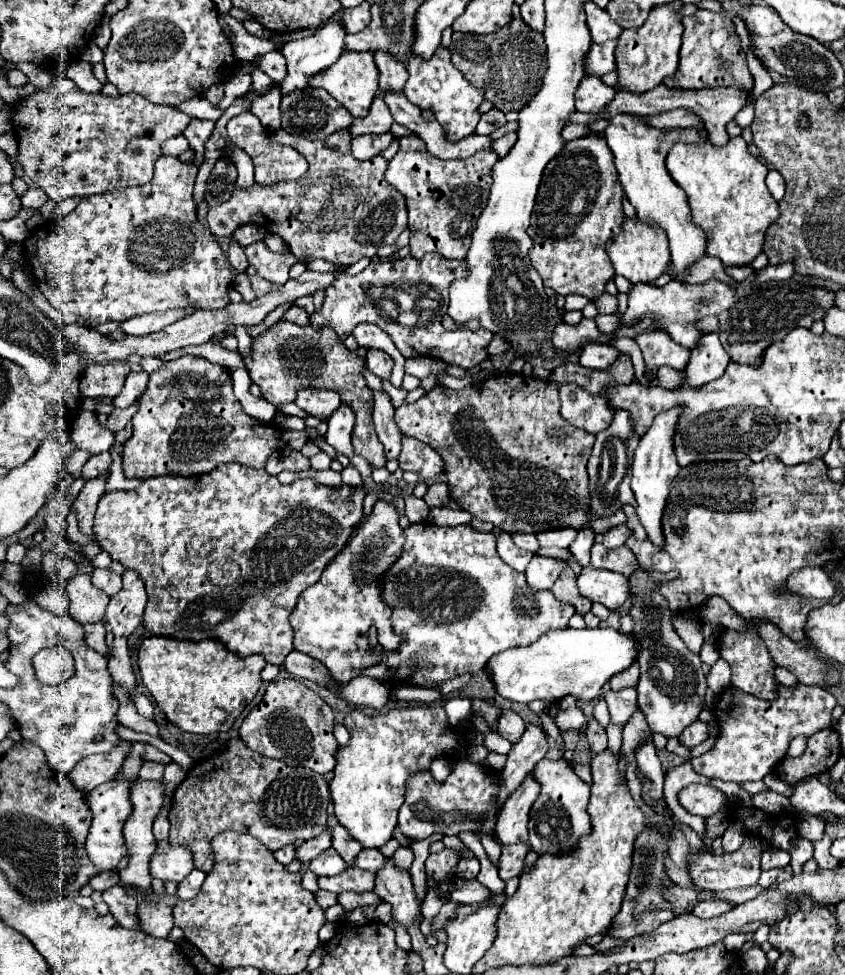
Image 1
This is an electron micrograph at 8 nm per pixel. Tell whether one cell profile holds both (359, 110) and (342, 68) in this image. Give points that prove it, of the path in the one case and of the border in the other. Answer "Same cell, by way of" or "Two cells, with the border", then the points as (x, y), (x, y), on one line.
Same cell, by way of (355, 108), (359, 100), (349, 71)

